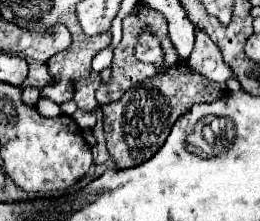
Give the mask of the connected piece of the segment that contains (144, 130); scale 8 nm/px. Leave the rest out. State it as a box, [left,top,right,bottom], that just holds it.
[102,27,226,169]

